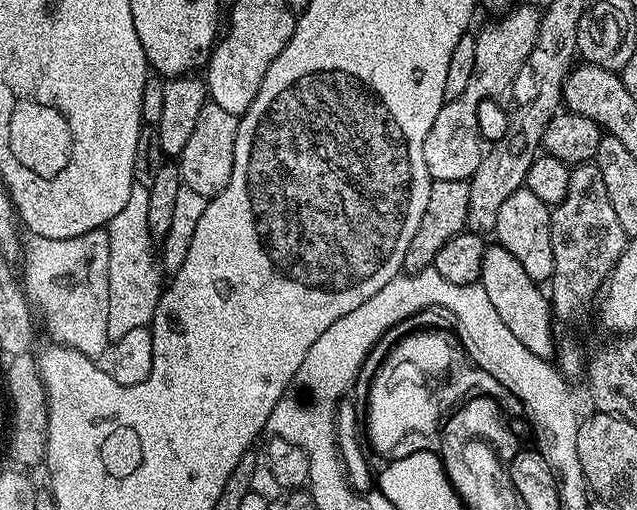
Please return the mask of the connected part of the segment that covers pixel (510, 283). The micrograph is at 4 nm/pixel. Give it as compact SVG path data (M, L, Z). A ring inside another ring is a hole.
M497 242L488 246L483 255L481 283L501 322L509 326L509 331L517 338L517 342L521 342L525 350L533 350L537 358L550 361L556 355L557 347L555 348L555 332L551 329L553 309L548 293L544 289L542 292L539 289L542 287L533 278L529 278L529 274L525 274L521 262L517 262L517 258L513 258L513 254L509 254L509 250Z

